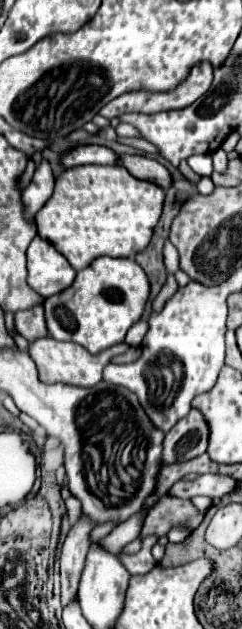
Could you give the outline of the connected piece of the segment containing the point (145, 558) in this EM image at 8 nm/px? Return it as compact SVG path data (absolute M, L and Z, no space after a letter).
M120 552L118 558L122 558L122 564L126 566L126 570L134 574L148 574L156 566L156 560L150 552L138 552L138 554Z

